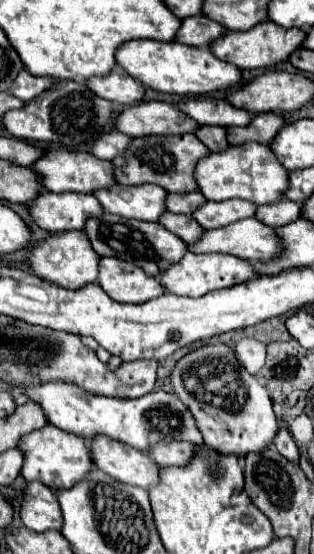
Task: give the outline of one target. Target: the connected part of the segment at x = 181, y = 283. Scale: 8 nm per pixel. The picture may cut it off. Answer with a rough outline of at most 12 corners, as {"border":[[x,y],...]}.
{"border":[[187,252],[161,274],[171,294],[199,298],[253,278],[247,260]]}

